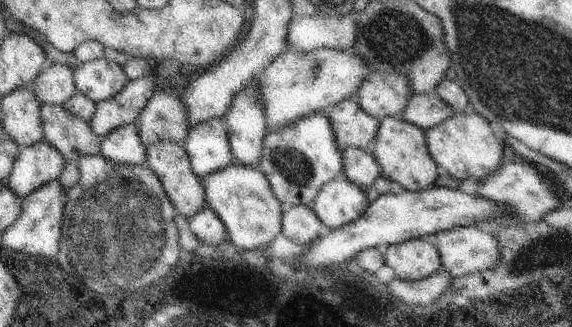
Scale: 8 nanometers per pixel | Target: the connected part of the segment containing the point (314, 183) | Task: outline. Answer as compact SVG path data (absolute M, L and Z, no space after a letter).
M312 112L310 115L284 124L281 128L270 130L264 135L257 168L268 178L272 191L282 202L283 213L297 205L311 206L323 185L342 175L344 168L342 151L336 143L336 134L328 112Z

